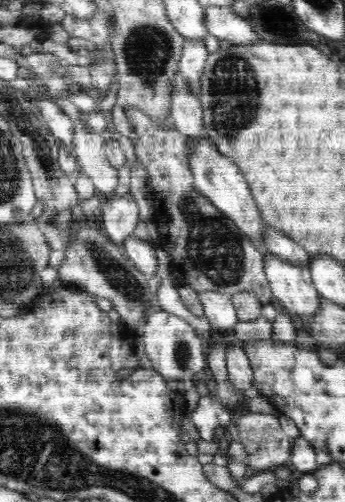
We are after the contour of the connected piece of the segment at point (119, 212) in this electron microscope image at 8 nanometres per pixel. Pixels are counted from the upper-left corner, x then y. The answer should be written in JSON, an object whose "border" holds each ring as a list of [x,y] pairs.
{"border":[[[130,192],[123,198],[114,197],[98,209],[100,229],[113,243],[122,242],[134,231],[139,220],[139,209]]]}

